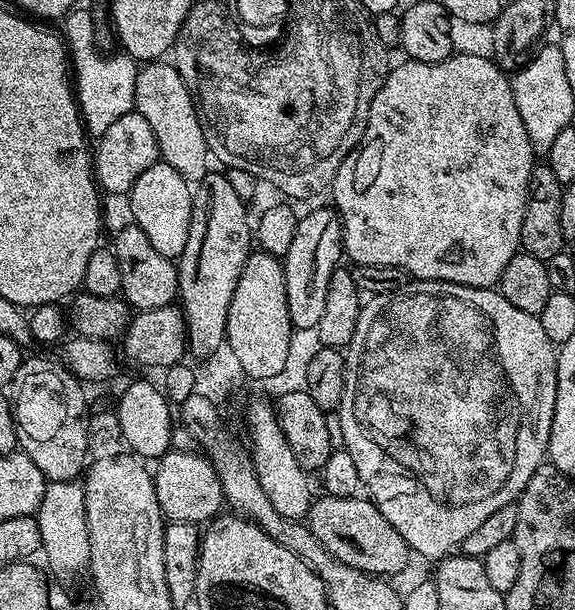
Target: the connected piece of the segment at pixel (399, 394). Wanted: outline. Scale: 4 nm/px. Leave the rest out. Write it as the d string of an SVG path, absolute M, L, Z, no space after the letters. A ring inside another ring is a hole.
M413 279L401 289L370 296L362 304L359 323L355 323L355 335L345 353L345 386L339 410L343 439L345 440L343 448L349 452L351 459L355 459L355 467L359 470L359 479L368 500L372 501L375 507L379 507L379 511L383 511L383 519L387 519L387 523L391 523L391 527L395 527L395 531L399 531L399 535L403 535L403 539L416 556L418 553L421 557L440 559L460 550L463 539L467 539L467 535L471 535L471 531L475 531L475 527L480 527L490 515L495 515L495 511L499 511L499 507L514 504L521 492L525 490L531 475L535 475L535 471L546 460L549 452L549 436L557 398L557 355L558 350L553 341L547 339L547 334L543 332L540 316L536 313L519 311L519 307L511 307L511 303L507 303L505 296L496 288L476 289L466 285L456 285L450 281ZM403 405L409 405L409 407L405 407L405 411L407 411L407 419L411 423L411 437L409 437L411 449L407 449L407 453L411 455L411 461L403 461L403 439L401 439L403 435L399 431L399 429L403 429L403 425L401 425ZM373 425L375 425L375 429L379 425L379 429L385 431L385 437L379 437L381 441L395 441L393 437L397 437L401 459L359 459L357 447L353 447L353 441L373 439ZM449 461L451 461L451 499L445 499L445 507L439 507L437 503L429 501L427 485L417 481L419 471L415 471L415 469L423 469L421 465L431 465L431 463L443 463L443 465L447 463L447 469L449 469Z

